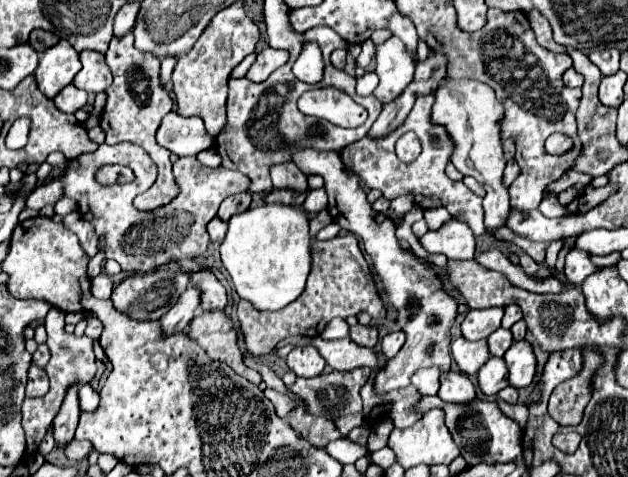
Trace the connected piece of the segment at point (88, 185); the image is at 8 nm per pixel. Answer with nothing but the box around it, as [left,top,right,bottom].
[26,143,250,273]

